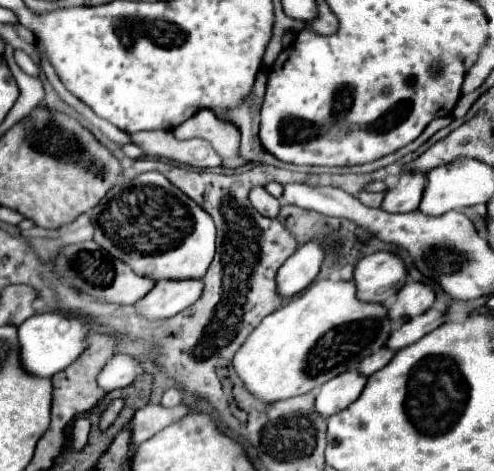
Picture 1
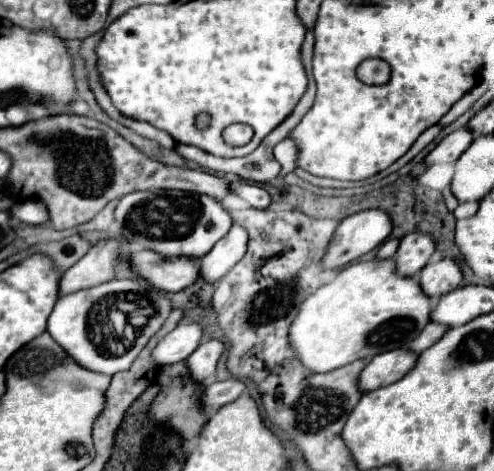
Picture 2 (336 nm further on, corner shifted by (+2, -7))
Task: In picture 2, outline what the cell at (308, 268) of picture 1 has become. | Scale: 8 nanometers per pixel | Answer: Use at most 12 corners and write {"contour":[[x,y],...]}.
{"contour":[[382,210],[344,218],[322,256],[342,268],[392,232]]}

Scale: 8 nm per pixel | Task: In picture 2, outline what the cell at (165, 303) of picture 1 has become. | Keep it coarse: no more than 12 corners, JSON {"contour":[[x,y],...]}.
{"contour":[[238,224],[198,262],[200,280],[218,282],[246,252]]}

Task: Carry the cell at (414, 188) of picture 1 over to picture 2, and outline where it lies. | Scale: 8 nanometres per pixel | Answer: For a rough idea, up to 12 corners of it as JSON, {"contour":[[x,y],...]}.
{"contour":[[466,128],[448,134],[426,166],[454,162],[474,140]]}

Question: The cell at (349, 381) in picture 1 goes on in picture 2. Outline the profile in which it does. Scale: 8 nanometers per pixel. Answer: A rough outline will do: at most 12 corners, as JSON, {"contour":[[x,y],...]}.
{"contour":[[402,348],[374,356],[358,388],[372,392],[398,382],[418,354]]}

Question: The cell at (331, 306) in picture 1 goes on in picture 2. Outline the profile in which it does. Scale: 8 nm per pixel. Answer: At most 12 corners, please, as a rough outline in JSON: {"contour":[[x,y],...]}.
{"contour":[[392,258],[348,264],[300,304],[310,374],[402,348],[432,298]]}

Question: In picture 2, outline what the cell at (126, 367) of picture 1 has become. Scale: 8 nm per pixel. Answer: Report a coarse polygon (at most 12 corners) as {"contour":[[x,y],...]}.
{"contour":[[180,322],[152,350],[162,368],[186,360],[202,338],[194,322]]}

